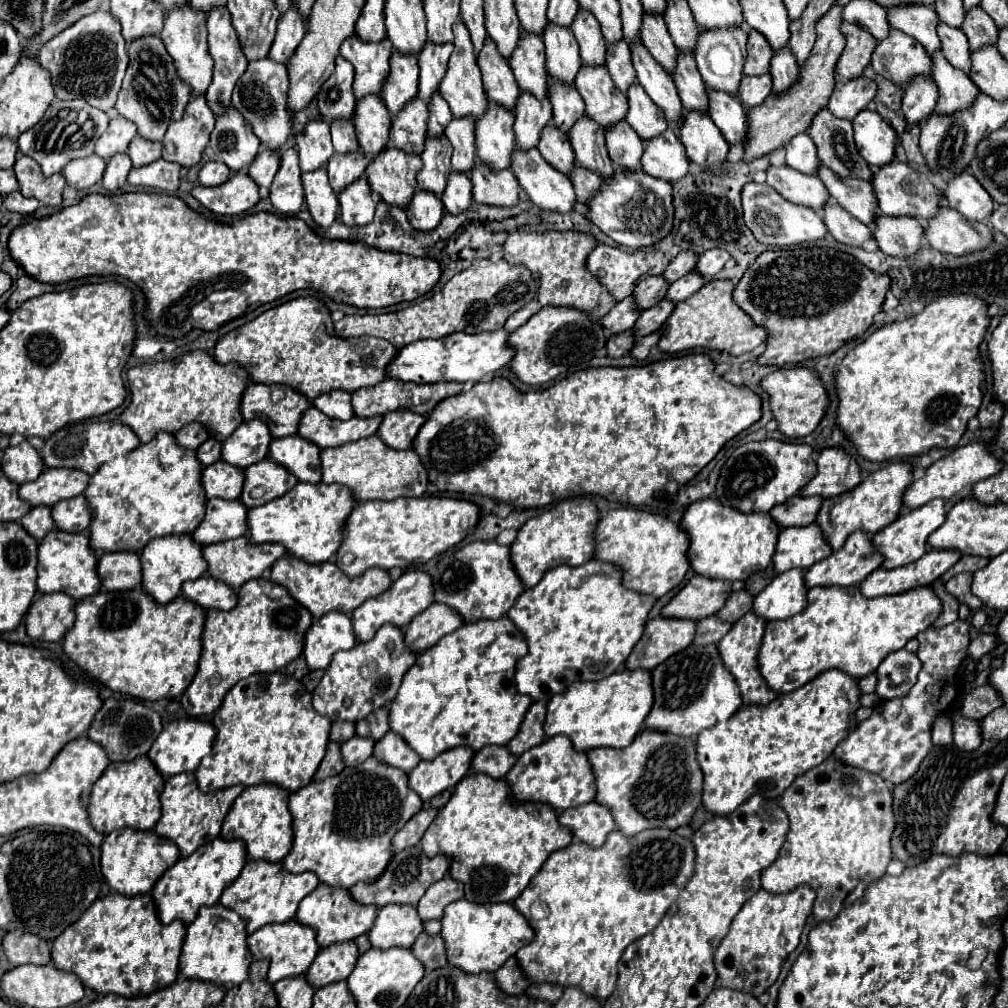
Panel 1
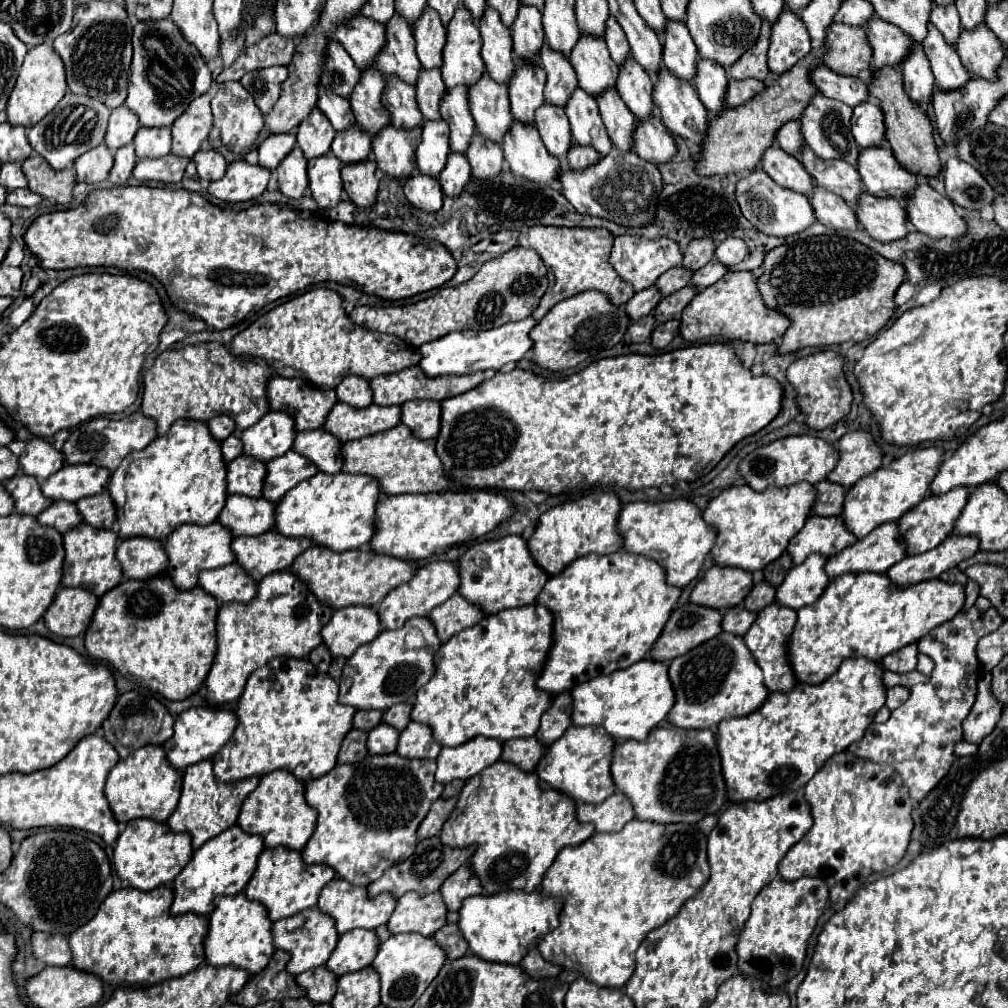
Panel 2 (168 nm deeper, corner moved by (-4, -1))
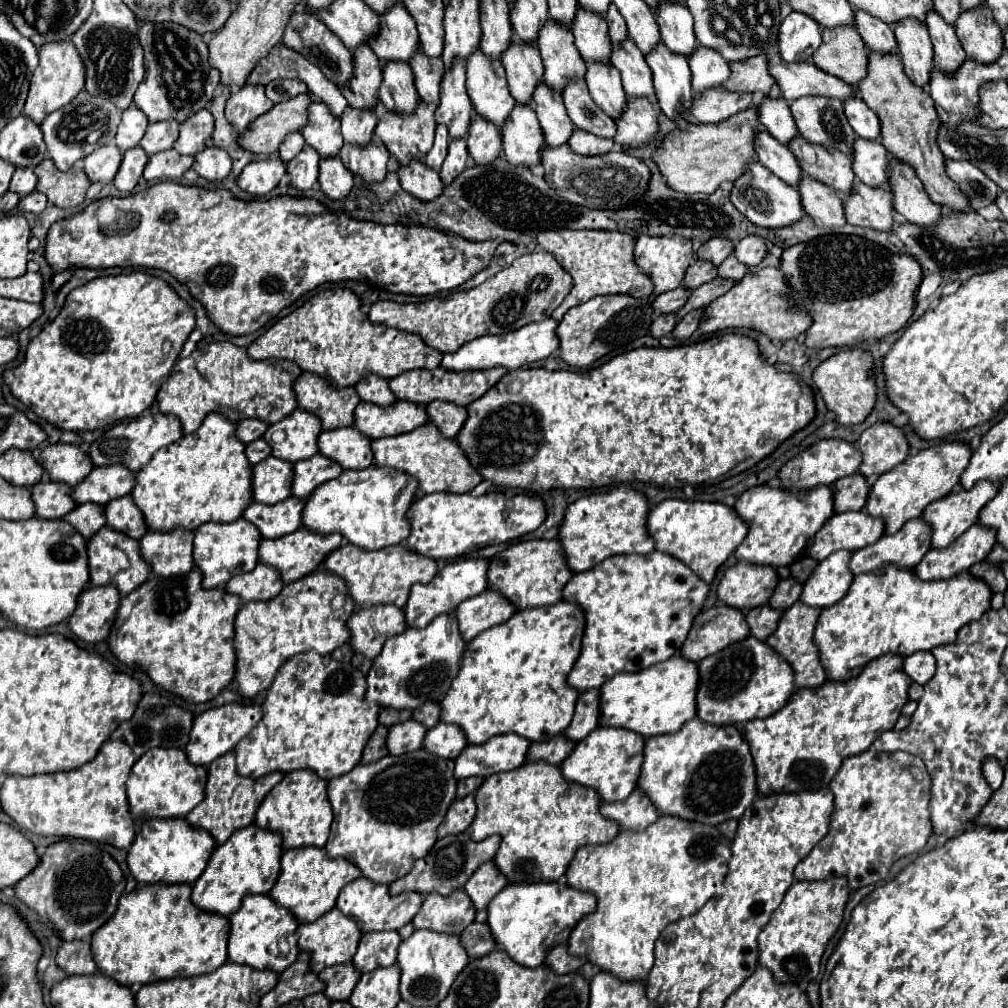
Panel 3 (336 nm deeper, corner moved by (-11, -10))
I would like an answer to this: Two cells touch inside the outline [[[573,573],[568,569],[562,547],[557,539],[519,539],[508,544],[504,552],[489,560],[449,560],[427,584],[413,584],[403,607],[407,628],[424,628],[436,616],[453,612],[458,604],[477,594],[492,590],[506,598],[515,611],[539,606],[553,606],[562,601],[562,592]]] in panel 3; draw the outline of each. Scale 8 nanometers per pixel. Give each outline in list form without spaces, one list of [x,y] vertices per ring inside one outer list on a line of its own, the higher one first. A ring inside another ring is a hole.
[[[523,538],[509,543],[504,552],[489,559],[487,590],[506,598],[515,611],[531,610],[539,606],[553,606],[562,601],[563,589],[572,576],[557,539]]]
[[[464,559],[449,560],[442,570],[437,571],[433,580],[427,584],[413,584],[409,598],[403,607],[407,628],[424,628],[436,616],[453,612],[458,604],[487,591],[487,571],[489,560]]]

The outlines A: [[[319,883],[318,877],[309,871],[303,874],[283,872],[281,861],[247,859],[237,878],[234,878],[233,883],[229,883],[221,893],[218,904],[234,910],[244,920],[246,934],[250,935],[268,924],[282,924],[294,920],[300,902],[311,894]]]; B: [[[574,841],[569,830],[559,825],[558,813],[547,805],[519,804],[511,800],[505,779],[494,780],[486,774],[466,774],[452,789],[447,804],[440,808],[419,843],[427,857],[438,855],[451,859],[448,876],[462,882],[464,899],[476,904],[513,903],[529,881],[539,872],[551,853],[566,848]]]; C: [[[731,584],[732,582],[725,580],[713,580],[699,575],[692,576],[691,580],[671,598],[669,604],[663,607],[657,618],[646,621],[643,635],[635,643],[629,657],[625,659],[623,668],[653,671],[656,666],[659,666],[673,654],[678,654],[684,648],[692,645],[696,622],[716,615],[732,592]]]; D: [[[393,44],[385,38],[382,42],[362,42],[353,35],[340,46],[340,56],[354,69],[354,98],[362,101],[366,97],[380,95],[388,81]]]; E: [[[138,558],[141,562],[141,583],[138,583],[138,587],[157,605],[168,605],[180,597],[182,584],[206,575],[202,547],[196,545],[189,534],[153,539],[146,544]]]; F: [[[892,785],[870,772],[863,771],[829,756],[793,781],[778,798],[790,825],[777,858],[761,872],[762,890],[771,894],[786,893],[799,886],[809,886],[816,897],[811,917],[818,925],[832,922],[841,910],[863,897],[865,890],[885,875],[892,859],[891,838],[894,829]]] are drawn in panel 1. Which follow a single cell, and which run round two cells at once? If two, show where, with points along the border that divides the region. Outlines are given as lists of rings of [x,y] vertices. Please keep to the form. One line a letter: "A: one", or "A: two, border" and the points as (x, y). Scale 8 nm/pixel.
A: one
B: one
C: two, border (660, 614), (662, 617), (668, 618), (691, 619), (695, 623)
D: one
E: one
F: one

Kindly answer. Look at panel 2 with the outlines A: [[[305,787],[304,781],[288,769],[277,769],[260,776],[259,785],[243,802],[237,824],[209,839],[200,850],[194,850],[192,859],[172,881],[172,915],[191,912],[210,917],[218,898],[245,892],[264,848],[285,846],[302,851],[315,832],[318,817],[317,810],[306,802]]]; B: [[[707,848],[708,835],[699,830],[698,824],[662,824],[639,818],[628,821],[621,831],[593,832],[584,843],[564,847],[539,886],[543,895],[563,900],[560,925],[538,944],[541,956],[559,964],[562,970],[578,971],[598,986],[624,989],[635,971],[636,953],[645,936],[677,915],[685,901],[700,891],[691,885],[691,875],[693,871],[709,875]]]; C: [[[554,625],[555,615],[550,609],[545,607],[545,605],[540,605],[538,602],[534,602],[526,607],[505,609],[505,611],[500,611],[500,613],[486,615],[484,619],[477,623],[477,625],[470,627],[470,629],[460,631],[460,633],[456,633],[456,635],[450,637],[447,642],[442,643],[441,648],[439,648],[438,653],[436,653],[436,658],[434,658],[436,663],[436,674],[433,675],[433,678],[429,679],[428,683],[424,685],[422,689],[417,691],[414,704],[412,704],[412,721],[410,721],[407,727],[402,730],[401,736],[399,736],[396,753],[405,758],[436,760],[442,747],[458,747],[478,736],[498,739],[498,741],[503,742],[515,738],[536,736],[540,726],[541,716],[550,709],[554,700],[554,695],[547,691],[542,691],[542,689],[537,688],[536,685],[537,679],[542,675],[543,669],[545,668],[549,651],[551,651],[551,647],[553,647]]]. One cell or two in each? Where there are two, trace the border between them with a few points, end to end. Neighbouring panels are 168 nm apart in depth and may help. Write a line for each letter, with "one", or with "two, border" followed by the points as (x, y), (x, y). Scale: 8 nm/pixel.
A: two, border (237, 824), (246, 832), (258, 834), (262, 838), (264, 847)
B: one
C: two, border (412, 720), (425, 723), (431, 729), (434, 738), (442, 746)

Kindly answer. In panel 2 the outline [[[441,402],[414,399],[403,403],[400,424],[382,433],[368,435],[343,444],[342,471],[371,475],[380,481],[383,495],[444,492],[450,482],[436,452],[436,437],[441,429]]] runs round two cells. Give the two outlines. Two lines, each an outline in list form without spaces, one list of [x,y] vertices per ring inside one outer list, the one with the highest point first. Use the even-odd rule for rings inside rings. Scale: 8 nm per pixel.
[[[414,399],[403,403],[403,425],[420,439],[432,439],[441,429],[441,402],[430,399]]]
[[[403,423],[382,433],[368,435],[343,444],[342,471],[371,475],[380,481],[383,495],[444,492],[450,482],[436,452],[436,438],[420,439]]]

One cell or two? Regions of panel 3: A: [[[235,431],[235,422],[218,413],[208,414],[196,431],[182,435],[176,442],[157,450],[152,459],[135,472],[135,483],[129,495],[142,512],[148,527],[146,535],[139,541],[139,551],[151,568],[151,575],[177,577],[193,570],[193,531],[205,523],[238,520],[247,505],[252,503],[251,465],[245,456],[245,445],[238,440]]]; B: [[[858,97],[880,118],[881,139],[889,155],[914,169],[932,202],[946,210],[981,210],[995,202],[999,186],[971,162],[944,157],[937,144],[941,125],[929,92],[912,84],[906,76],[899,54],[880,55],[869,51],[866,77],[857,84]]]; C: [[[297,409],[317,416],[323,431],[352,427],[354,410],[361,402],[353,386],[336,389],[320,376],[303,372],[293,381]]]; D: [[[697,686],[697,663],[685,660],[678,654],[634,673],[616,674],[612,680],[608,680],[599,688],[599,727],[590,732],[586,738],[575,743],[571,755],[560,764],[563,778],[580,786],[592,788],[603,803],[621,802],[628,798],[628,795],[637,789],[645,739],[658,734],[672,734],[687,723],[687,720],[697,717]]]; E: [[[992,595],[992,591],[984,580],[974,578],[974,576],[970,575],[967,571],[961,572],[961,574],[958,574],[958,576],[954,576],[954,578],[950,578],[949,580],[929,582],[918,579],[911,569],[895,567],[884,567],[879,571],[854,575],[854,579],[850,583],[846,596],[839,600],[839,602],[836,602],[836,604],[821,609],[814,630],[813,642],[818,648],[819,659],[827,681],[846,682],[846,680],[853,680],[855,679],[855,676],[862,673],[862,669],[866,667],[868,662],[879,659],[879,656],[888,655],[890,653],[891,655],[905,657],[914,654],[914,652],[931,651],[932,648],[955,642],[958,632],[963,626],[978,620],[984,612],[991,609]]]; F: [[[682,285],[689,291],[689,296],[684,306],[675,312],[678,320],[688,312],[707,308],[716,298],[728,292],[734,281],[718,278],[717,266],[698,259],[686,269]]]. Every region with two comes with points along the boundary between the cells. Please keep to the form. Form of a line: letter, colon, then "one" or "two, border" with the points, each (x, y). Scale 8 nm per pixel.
A: two, border (148, 531), (164, 532), (178, 526), (192, 531)
B: two, border (947, 159), (944, 162), (944, 171), (966, 197), (969, 208)
C: one
D: two, border (599, 727), (610, 726), (627, 729), (634, 731), (644, 739)
E: one
F: two, border (716, 277), (702, 283), (689, 291)

